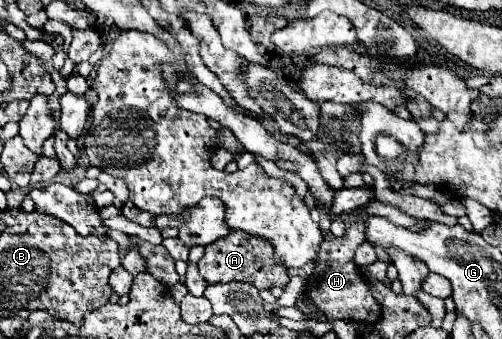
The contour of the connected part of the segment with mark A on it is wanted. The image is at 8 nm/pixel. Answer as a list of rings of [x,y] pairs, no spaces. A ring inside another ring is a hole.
[[[232,231],[228,237],[216,240],[204,247],[204,255],[198,261],[200,275],[208,283],[230,283],[230,281],[244,281],[254,283],[258,289],[272,289],[272,287],[286,287],[290,283],[288,267],[274,259],[274,251],[262,253],[266,249],[258,249],[258,245],[266,245],[266,239],[256,235],[248,235],[244,231]]]

